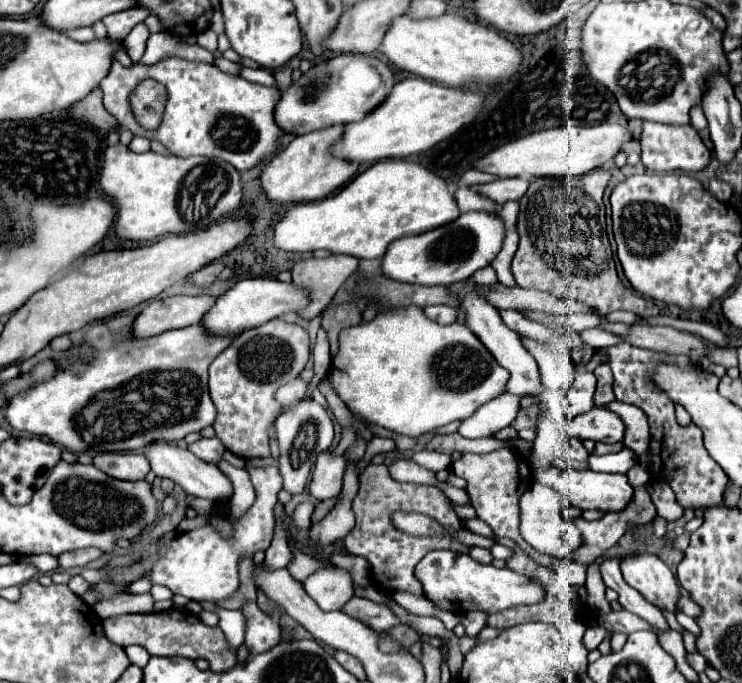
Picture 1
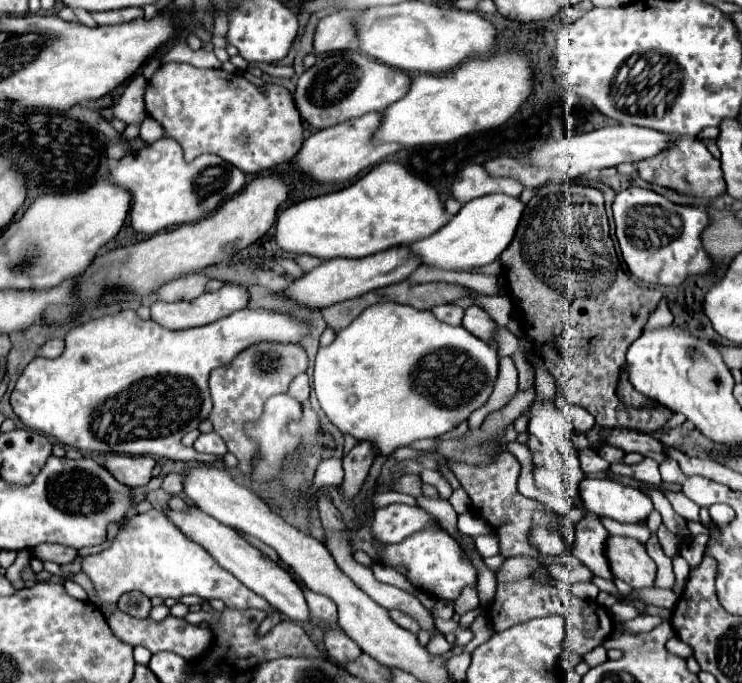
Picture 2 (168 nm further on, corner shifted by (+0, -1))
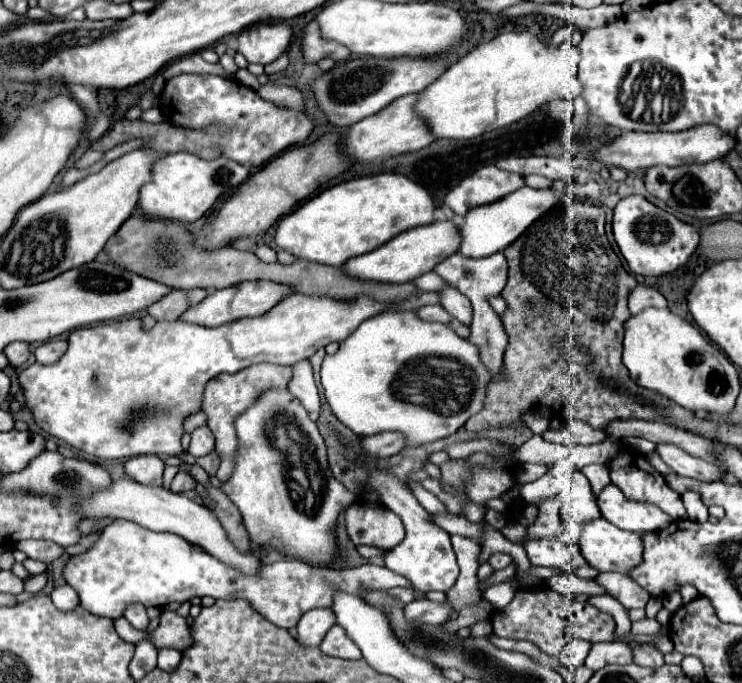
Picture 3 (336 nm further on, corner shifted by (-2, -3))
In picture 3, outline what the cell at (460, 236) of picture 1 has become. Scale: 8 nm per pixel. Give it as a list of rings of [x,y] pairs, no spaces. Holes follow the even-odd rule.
[[[520,188],[514,194],[508,194],[506,198],[486,204],[486,206],[478,206],[472,208],[466,214],[466,222],[460,224],[462,230],[462,246],[460,246],[460,254],[468,256],[468,258],[482,258],[494,252],[502,252],[506,246],[510,246],[536,218],[540,218],[542,214],[546,214],[548,210],[552,210],[554,206],[560,204],[560,198],[556,196],[554,190],[546,188],[546,190],[534,190],[534,188]]]

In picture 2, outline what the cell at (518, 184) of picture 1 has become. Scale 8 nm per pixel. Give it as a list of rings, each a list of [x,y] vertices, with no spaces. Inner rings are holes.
[[[470,164],[466,166],[460,176],[456,178],[456,182],[452,184],[452,196],[456,200],[470,202],[474,198],[486,196],[486,194],[506,194],[506,196],[520,196],[522,192],[522,184],[518,180],[510,180],[510,178],[492,178],[486,176],[484,168],[478,164]]]

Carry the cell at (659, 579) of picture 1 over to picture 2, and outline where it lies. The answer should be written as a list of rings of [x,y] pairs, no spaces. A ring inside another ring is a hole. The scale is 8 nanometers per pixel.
[[[610,536],[606,556],[614,576],[632,588],[652,588],[656,582],[656,562],[648,556],[642,542],[624,536]]]

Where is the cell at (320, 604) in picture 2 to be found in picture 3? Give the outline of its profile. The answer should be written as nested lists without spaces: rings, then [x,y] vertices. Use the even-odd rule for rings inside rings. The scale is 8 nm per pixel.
[[[314,608],[314,610],[308,610],[296,630],[296,642],[302,644],[302,646],[308,646],[308,648],[314,648],[322,642],[324,634],[336,624],[336,616],[330,608]]]

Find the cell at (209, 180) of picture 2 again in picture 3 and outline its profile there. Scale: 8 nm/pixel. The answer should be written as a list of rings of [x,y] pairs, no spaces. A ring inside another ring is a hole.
[[[188,152],[168,154],[158,160],[152,168],[152,182],[144,184],[140,190],[140,208],[148,218],[168,218],[180,222],[196,222],[200,220],[220,198],[222,192],[238,188],[250,170],[230,158],[202,160]]]

